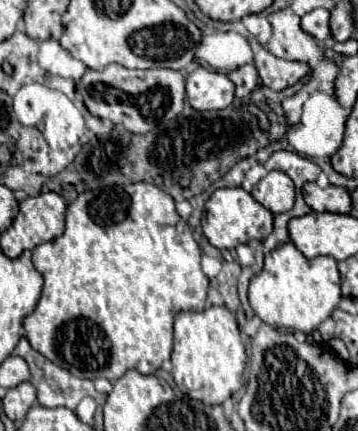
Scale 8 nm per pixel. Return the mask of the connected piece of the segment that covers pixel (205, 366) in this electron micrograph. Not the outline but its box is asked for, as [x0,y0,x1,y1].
[171,306,247,404]

